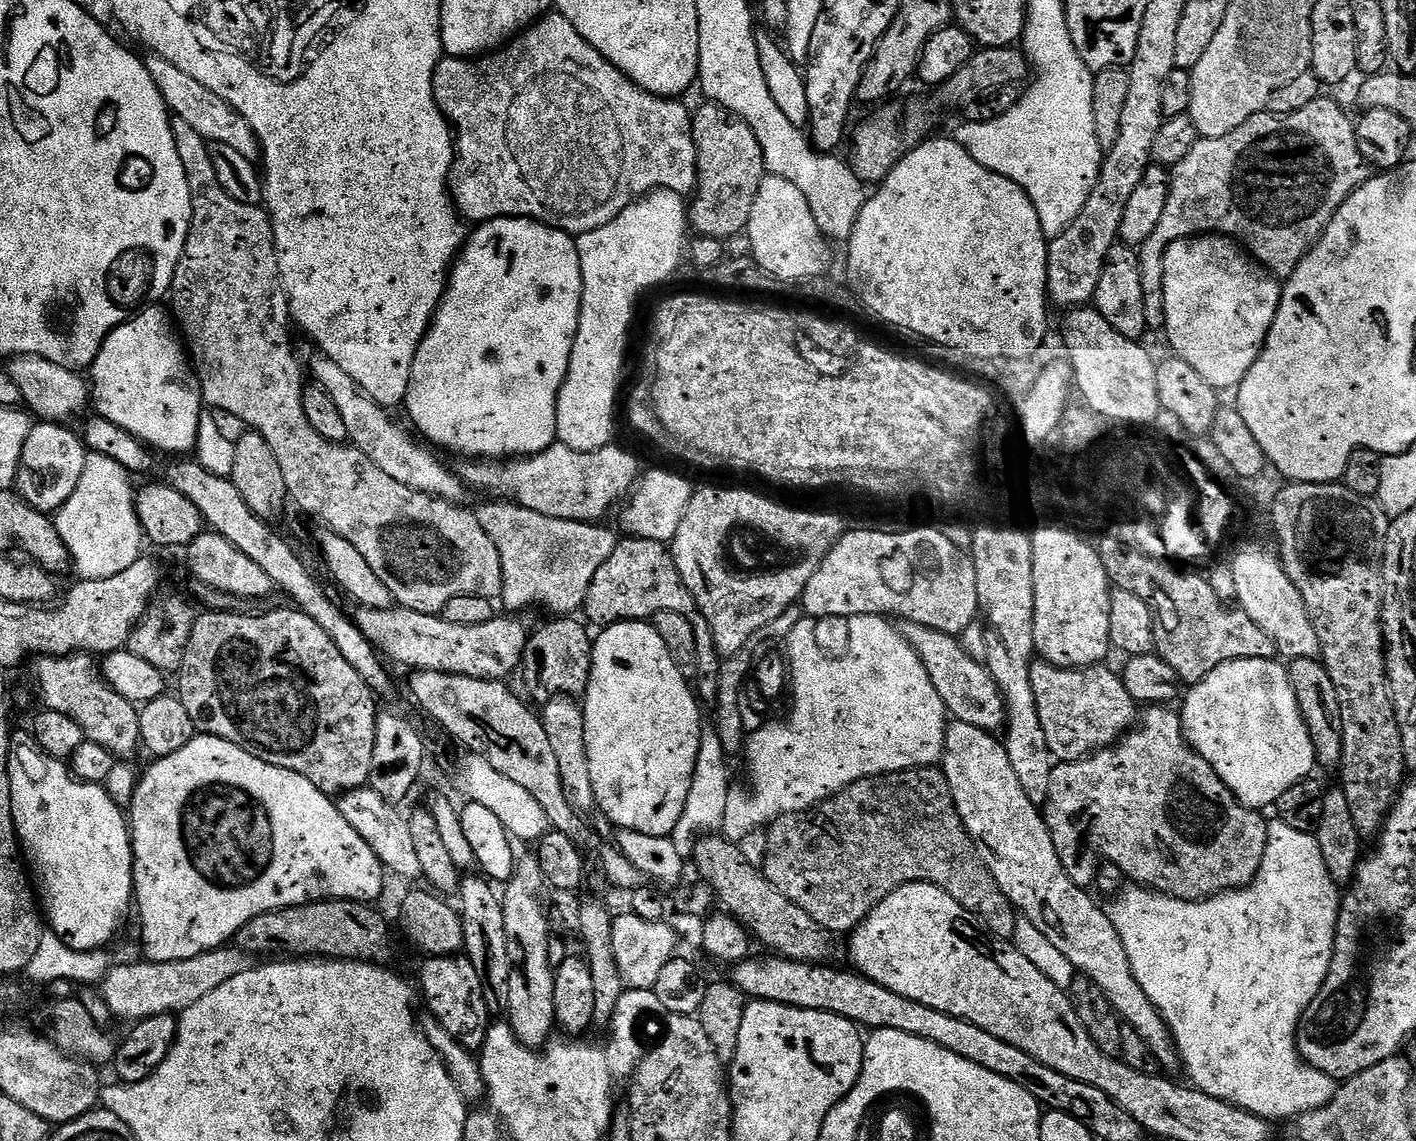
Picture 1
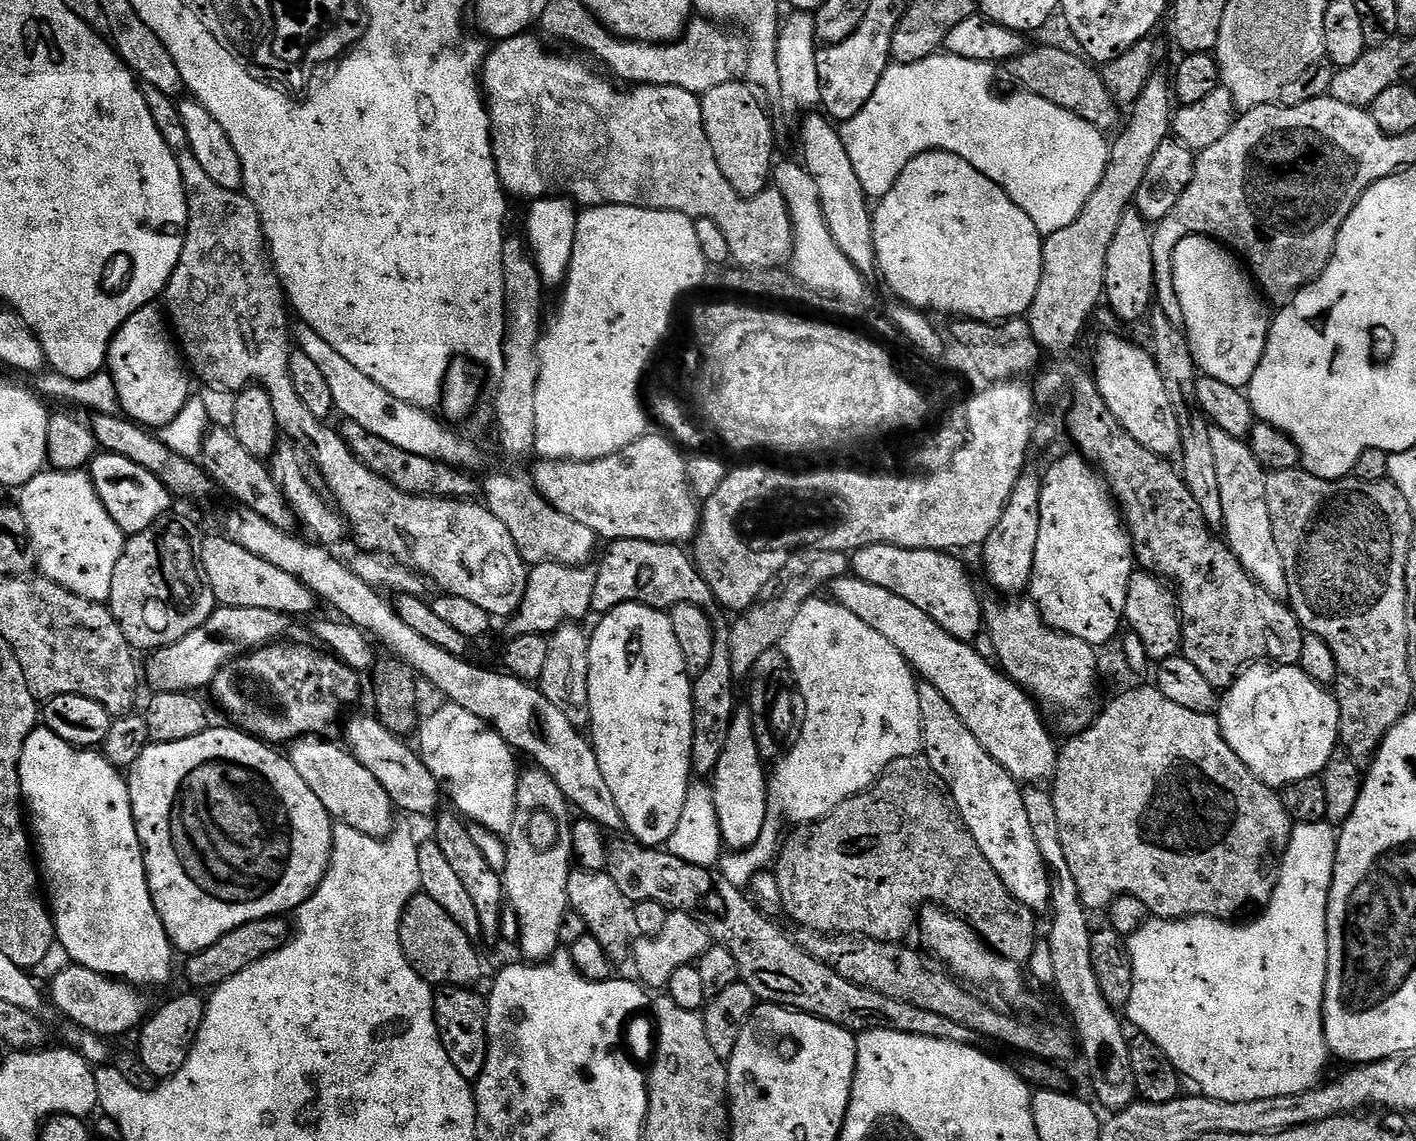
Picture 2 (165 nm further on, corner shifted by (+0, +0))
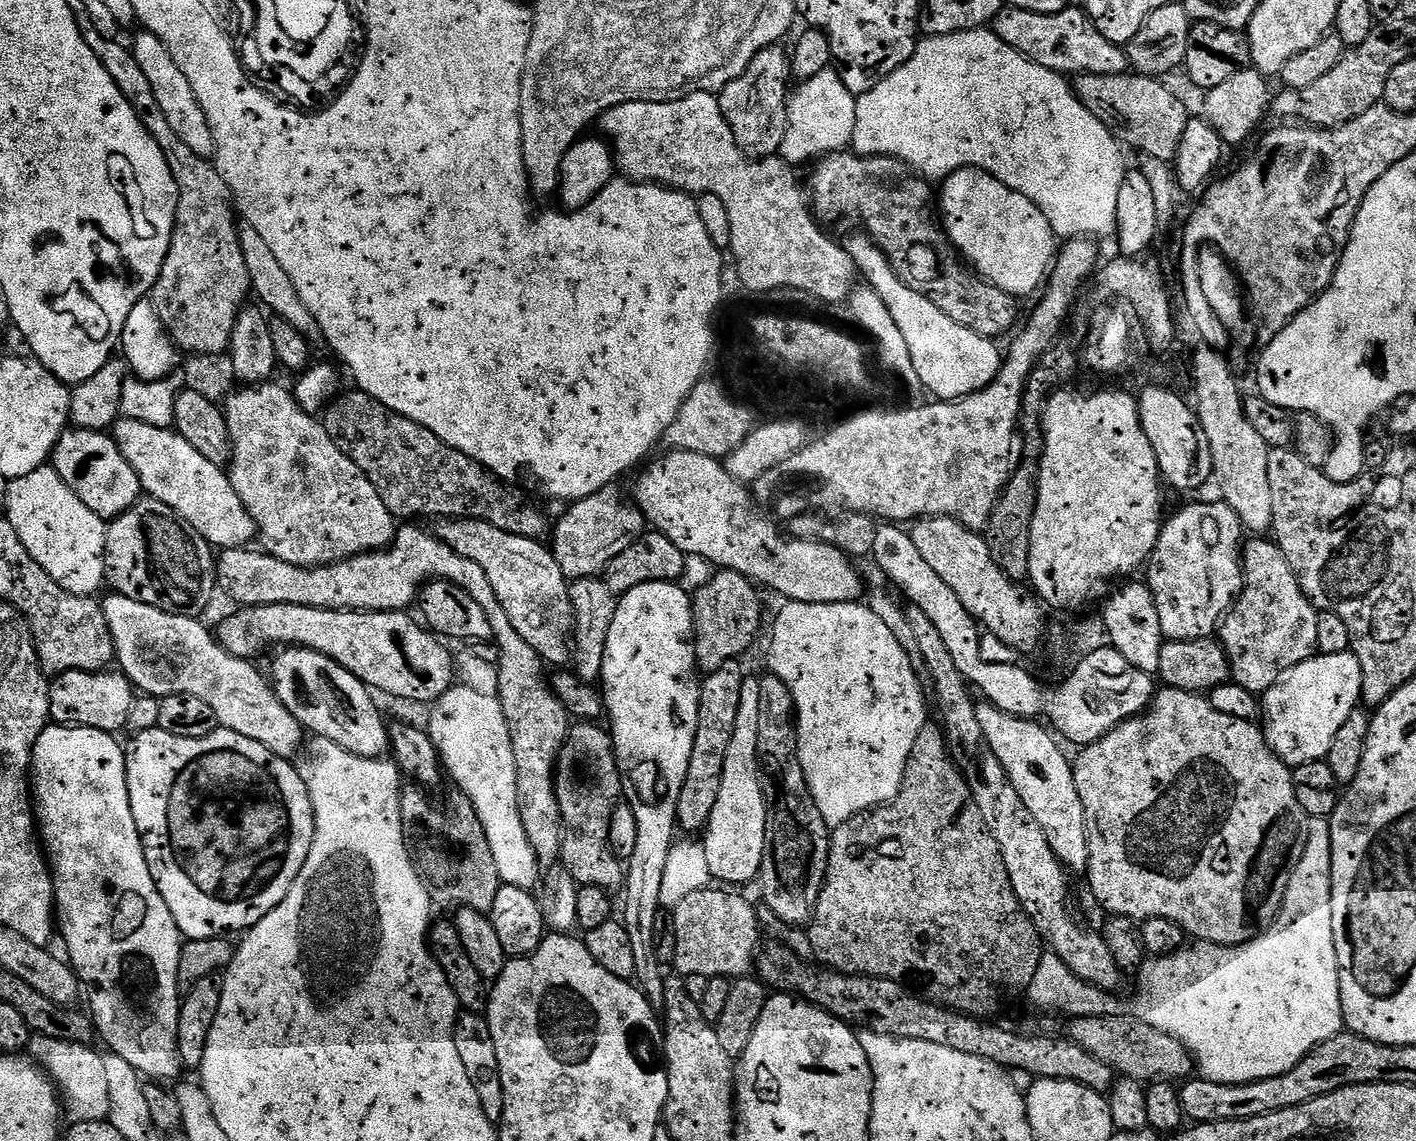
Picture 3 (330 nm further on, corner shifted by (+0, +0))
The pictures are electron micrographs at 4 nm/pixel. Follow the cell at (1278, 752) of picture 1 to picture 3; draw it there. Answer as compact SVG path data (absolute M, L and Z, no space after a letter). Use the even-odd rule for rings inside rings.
M1351 650L1329 656L1317 654L1286 670L1270 690L1262 693L1262 731L1266 742L1292 768L1327 760L1338 730L1361 703L1361 690L1362 668Z

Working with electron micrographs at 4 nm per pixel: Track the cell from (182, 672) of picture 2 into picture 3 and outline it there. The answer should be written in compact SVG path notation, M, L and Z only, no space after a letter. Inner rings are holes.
M310 606L241 607L221 622L218 639L227 652L243 660L256 658L271 644L309 648L326 654L326 658L350 670L350 674L377 693L385 692L416 704L443 701L454 686L449 645L427 627L416 625L408 615L407 611L339 612Z

